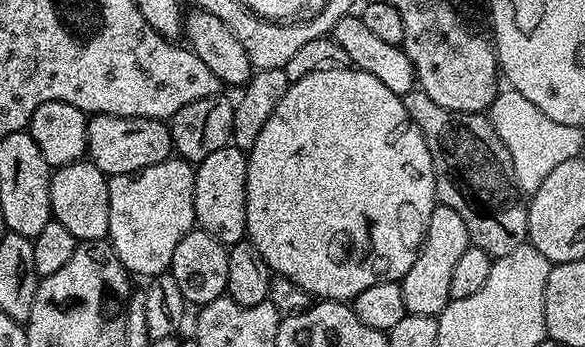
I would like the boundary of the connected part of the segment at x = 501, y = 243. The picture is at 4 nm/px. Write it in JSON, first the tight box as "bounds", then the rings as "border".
{"bounds":[403,87,528,259],"border":[[[419,87],[403,94],[403,98],[406,115],[414,119],[430,151],[436,176],[437,202],[446,207],[454,207],[454,211],[462,215],[462,223],[466,223],[469,242],[486,251],[493,259],[510,255],[514,247],[525,244],[528,241],[528,206],[516,187],[514,163],[510,151],[493,127],[491,120],[484,113],[463,113],[438,107],[438,103],[434,103],[434,99],[430,99],[430,95],[426,95]]]}

